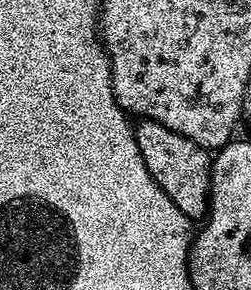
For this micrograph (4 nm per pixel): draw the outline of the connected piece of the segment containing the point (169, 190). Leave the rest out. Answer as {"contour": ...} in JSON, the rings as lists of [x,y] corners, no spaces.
{"contour":[[[140,119],[135,124],[138,153],[142,153],[142,161],[146,161],[146,169],[150,169],[150,177],[186,213],[186,217],[193,221],[200,221],[208,214],[208,190],[212,180],[213,156],[202,145],[190,141],[190,137],[182,137],[166,125],[158,125],[158,121]]]}

